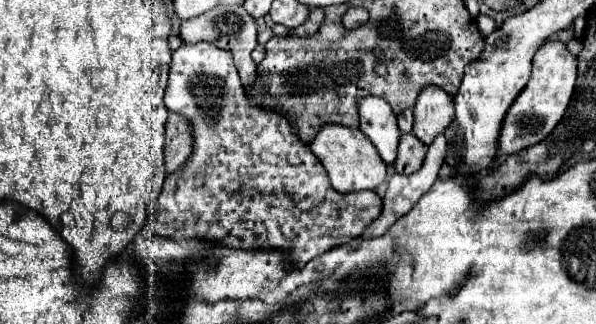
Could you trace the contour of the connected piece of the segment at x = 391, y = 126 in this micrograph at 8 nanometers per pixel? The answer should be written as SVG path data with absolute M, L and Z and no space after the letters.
M362 97L358 99L358 113L360 131L374 143L386 163L394 163L400 131L390 105L380 97Z

